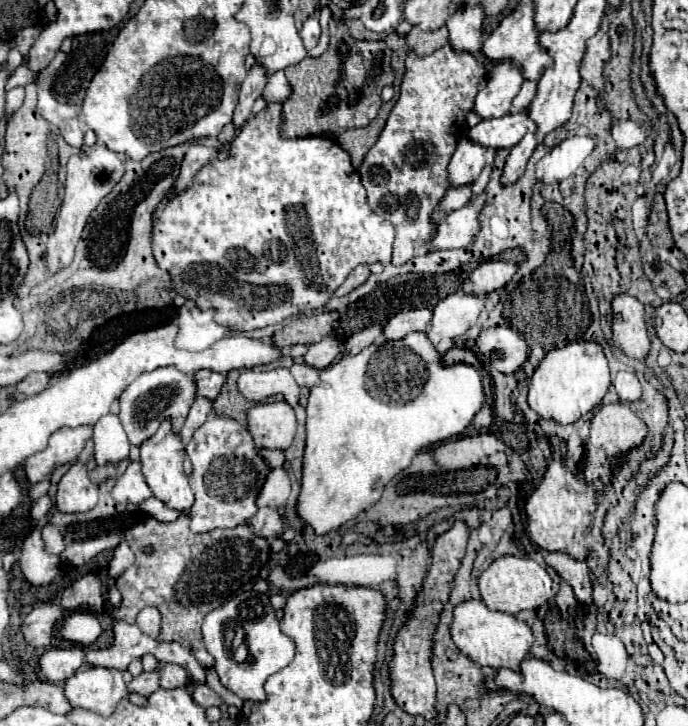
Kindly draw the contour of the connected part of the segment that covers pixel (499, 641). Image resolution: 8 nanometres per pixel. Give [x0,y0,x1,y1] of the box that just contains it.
[451,600,533,670]

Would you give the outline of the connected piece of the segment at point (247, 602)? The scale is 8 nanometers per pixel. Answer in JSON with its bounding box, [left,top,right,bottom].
[201,590,295,702]

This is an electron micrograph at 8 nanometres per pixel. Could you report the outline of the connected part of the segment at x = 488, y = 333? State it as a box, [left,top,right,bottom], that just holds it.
[475,326,527,374]

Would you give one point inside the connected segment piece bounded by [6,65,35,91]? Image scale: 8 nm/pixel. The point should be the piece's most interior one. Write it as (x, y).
(22, 76)

